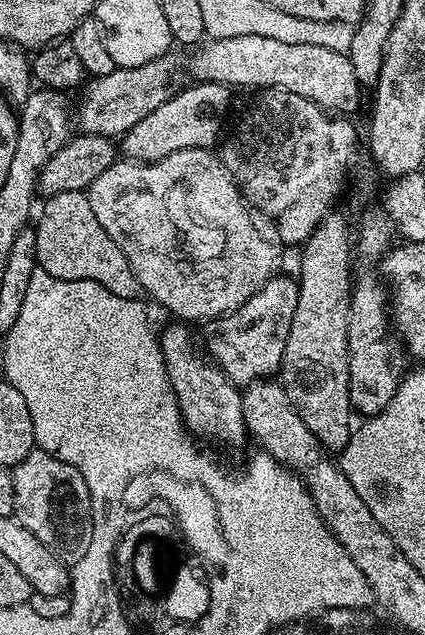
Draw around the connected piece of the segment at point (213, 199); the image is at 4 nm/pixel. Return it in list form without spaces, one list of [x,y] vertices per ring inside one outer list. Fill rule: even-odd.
[[[205,148],[177,150],[177,154],[169,154],[154,164],[123,158],[109,166],[105,174],[100,174],[85,193],[97,220],[128,259],[142,291],[151,295],[161,307],[168,308],[175,315],[172,317],[180,321],[210,322],[226,316],[280,271],[280,245],[270,235],[259,233],[256,217],[243,199],[240,185],[235,183],[214,151]]]

